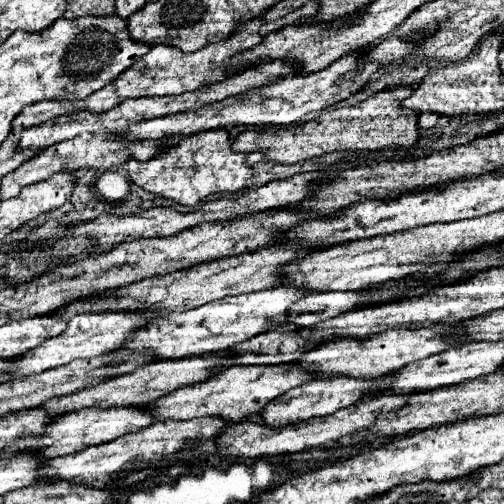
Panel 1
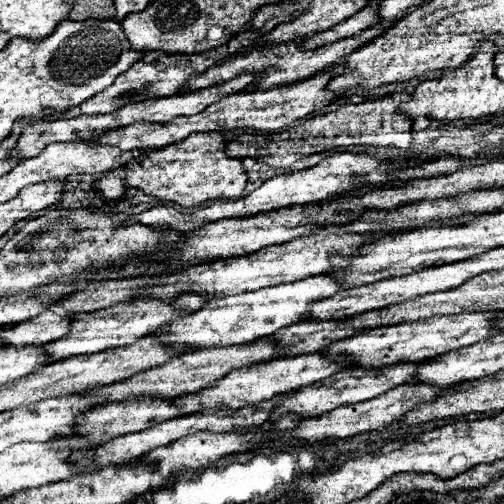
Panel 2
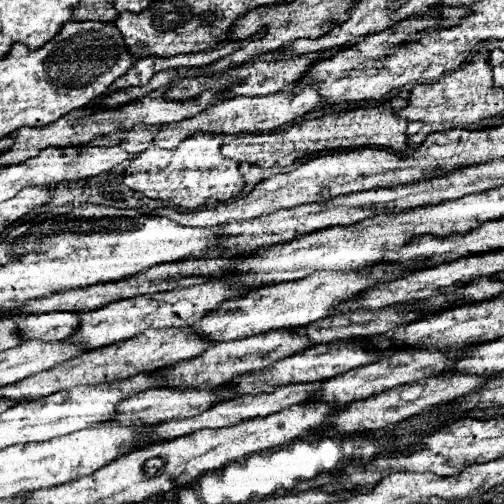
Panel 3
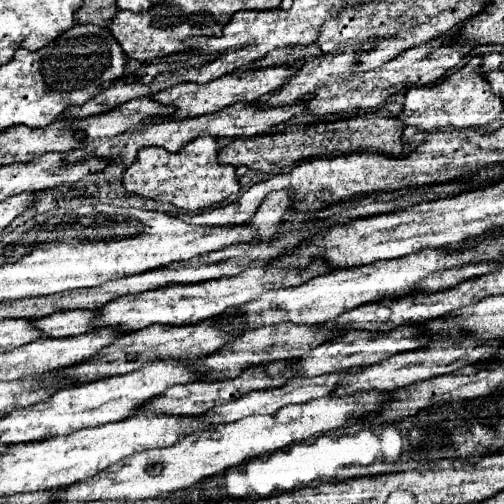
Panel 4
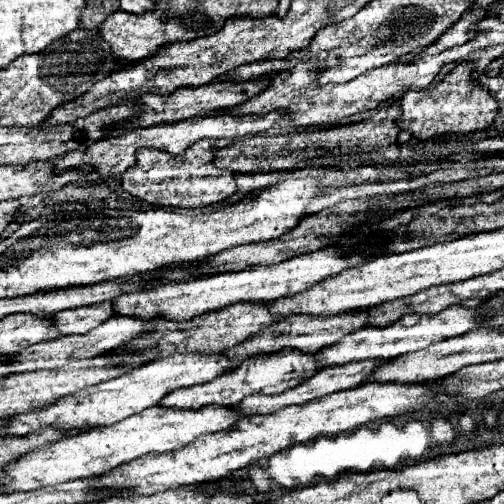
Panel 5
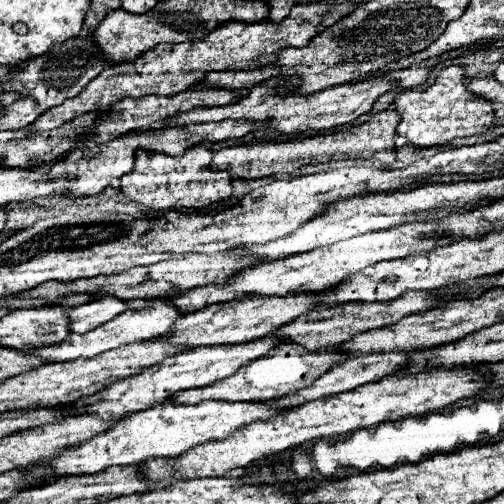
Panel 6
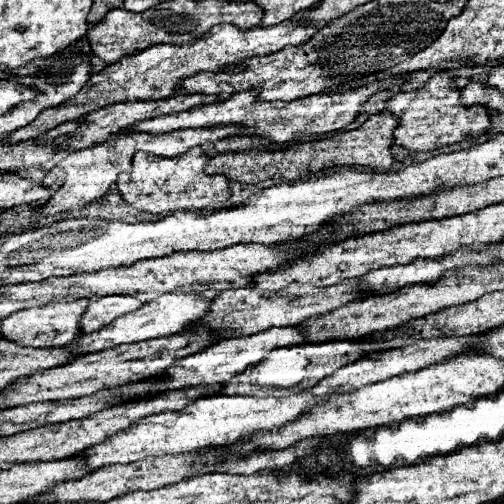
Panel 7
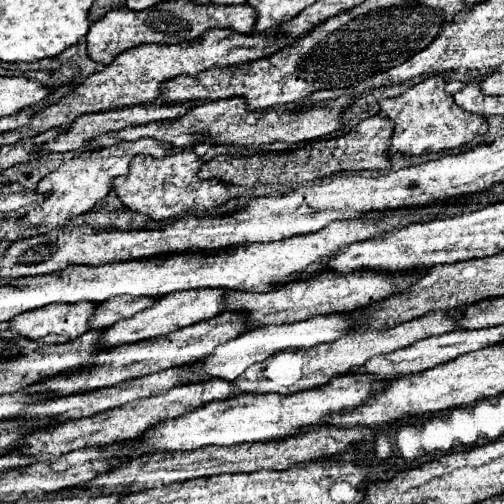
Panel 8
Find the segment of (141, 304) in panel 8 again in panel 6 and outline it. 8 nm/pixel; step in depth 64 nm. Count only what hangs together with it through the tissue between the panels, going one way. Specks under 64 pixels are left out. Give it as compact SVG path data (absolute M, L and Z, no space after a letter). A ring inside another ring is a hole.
M104 296L104 298L96 298L92 302L86 302L82 306L74 306L72 308L72 332L76 334L84 334L90 332L106 322L110 322L112 318L116 318L118 314L128 310L128 302L120 300L116 296Z

